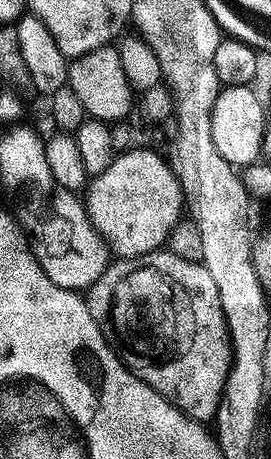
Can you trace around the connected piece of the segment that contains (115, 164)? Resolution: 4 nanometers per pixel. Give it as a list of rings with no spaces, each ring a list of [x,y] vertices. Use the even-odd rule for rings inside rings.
[[[131,148],[117,153],[106,172],[95,175],[86,187],[88,215],[117,259],[137,258],[161,249],[182,221],[186,197],[173,163],[156,150]]]

